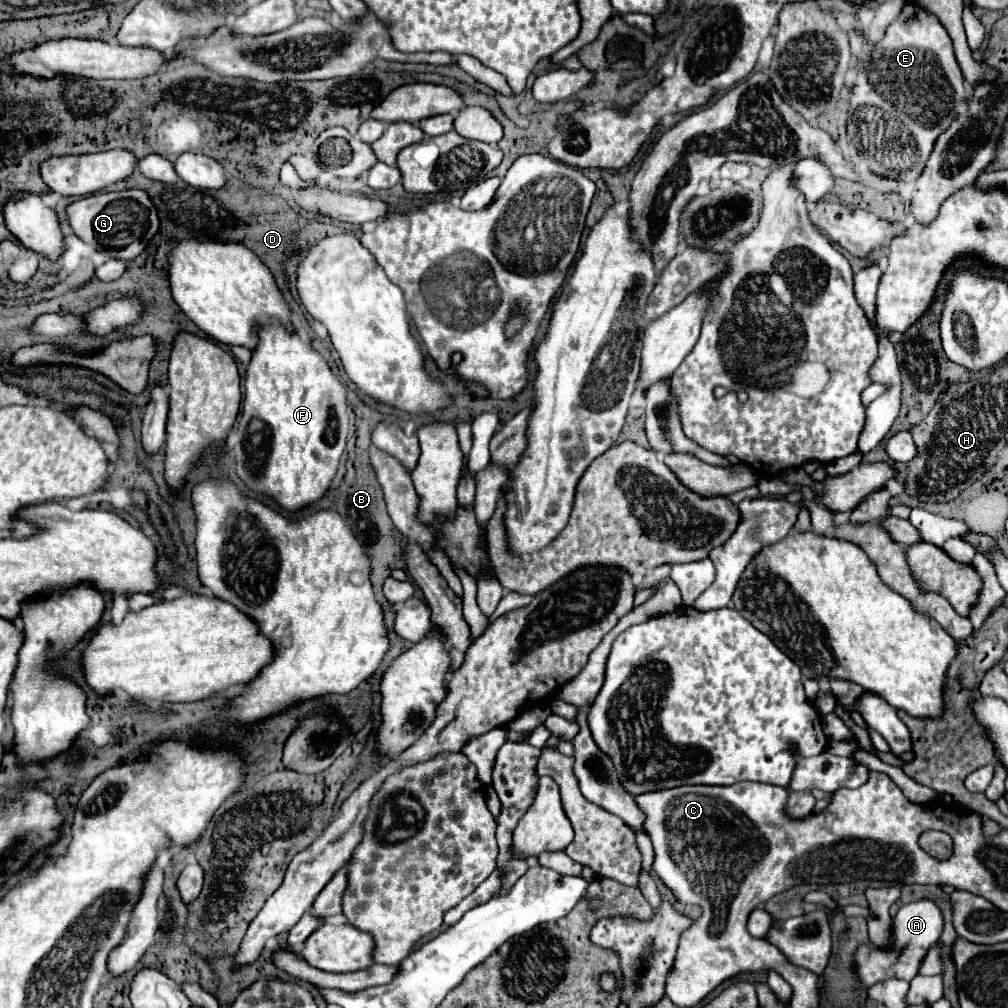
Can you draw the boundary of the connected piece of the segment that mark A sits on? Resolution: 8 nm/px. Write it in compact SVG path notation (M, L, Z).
M920 900L906 904L898 910L892 920L892 942L888 946L874 946L874 944L860 944L852 956L854 970L858 974L860 986L870 988L874 982L884 982L890 978L910 982L918 974L920 960L924 958L926 950L940 938L942 934L942 914L930 900Z

